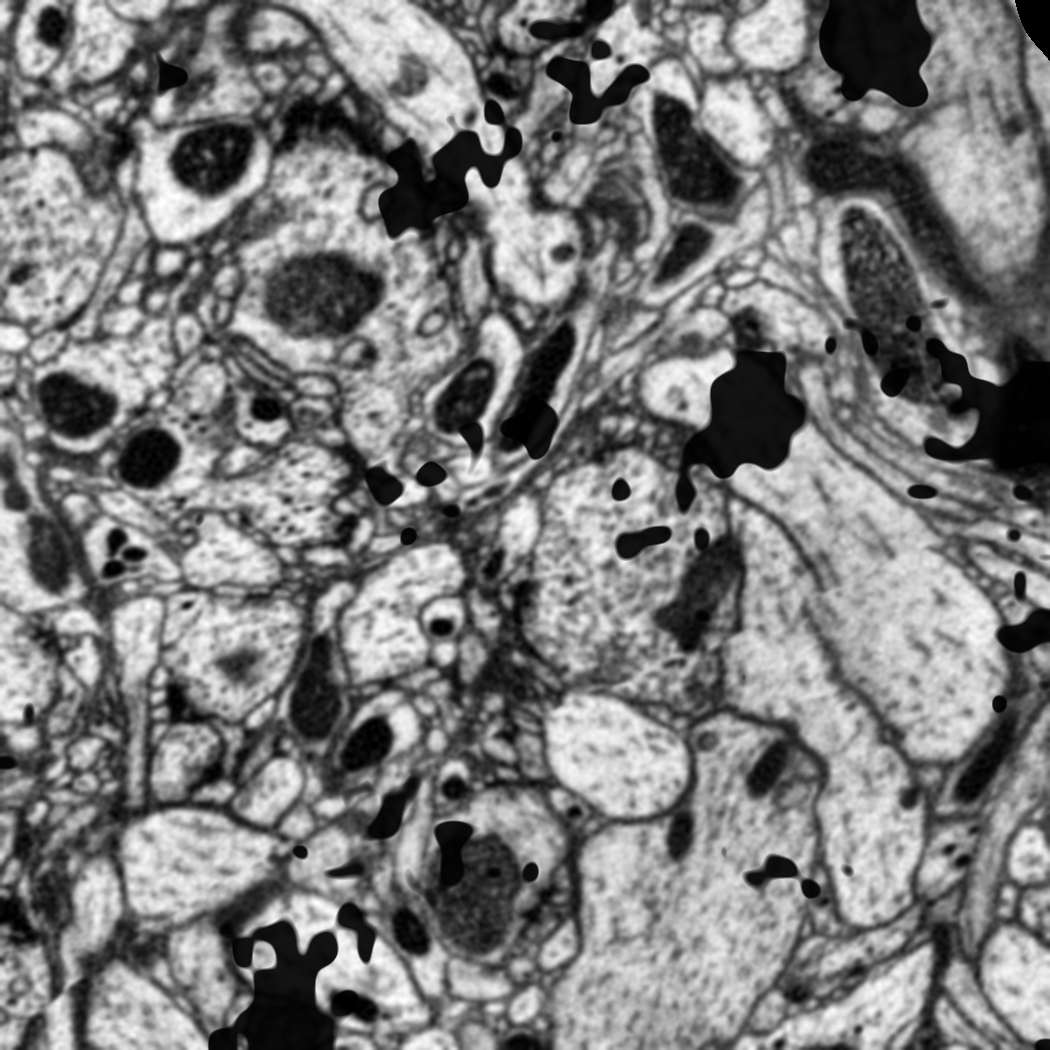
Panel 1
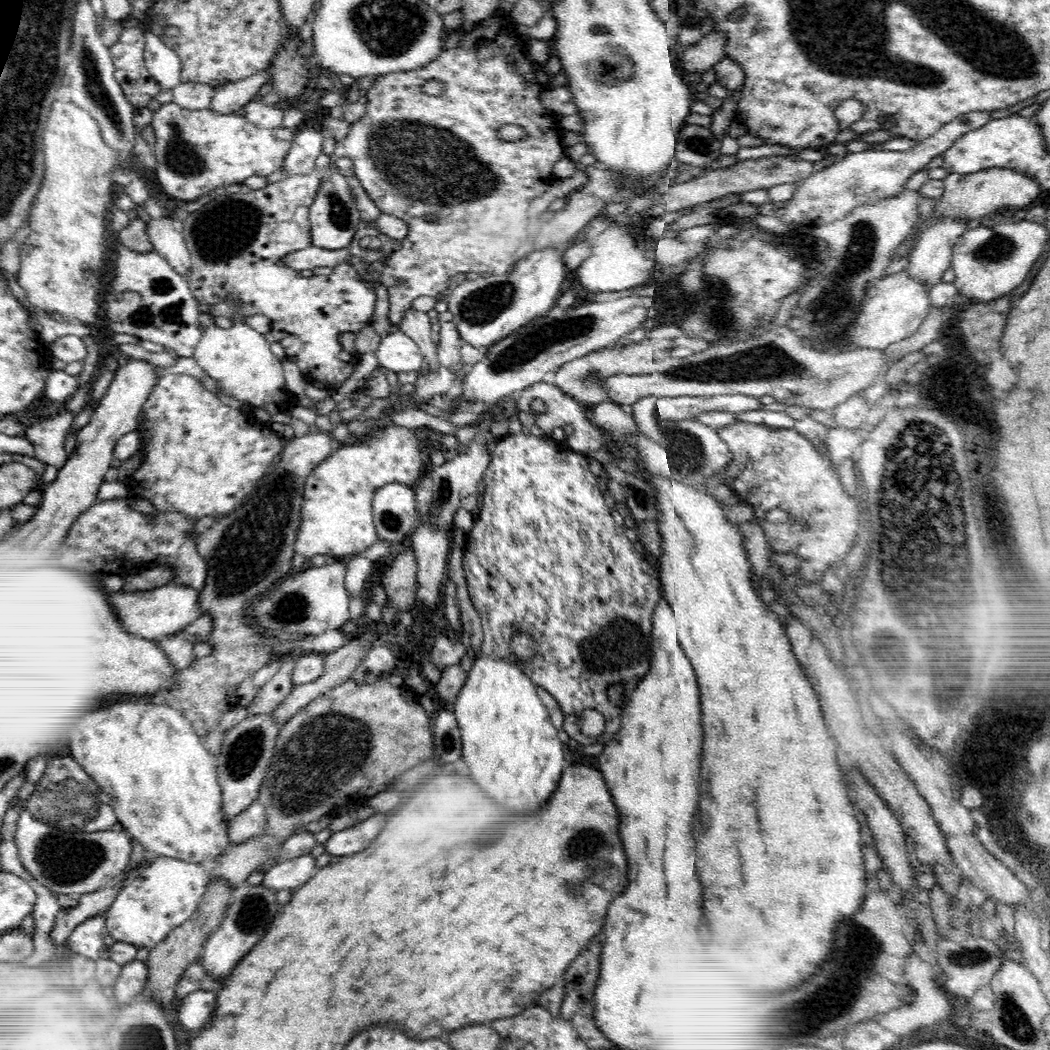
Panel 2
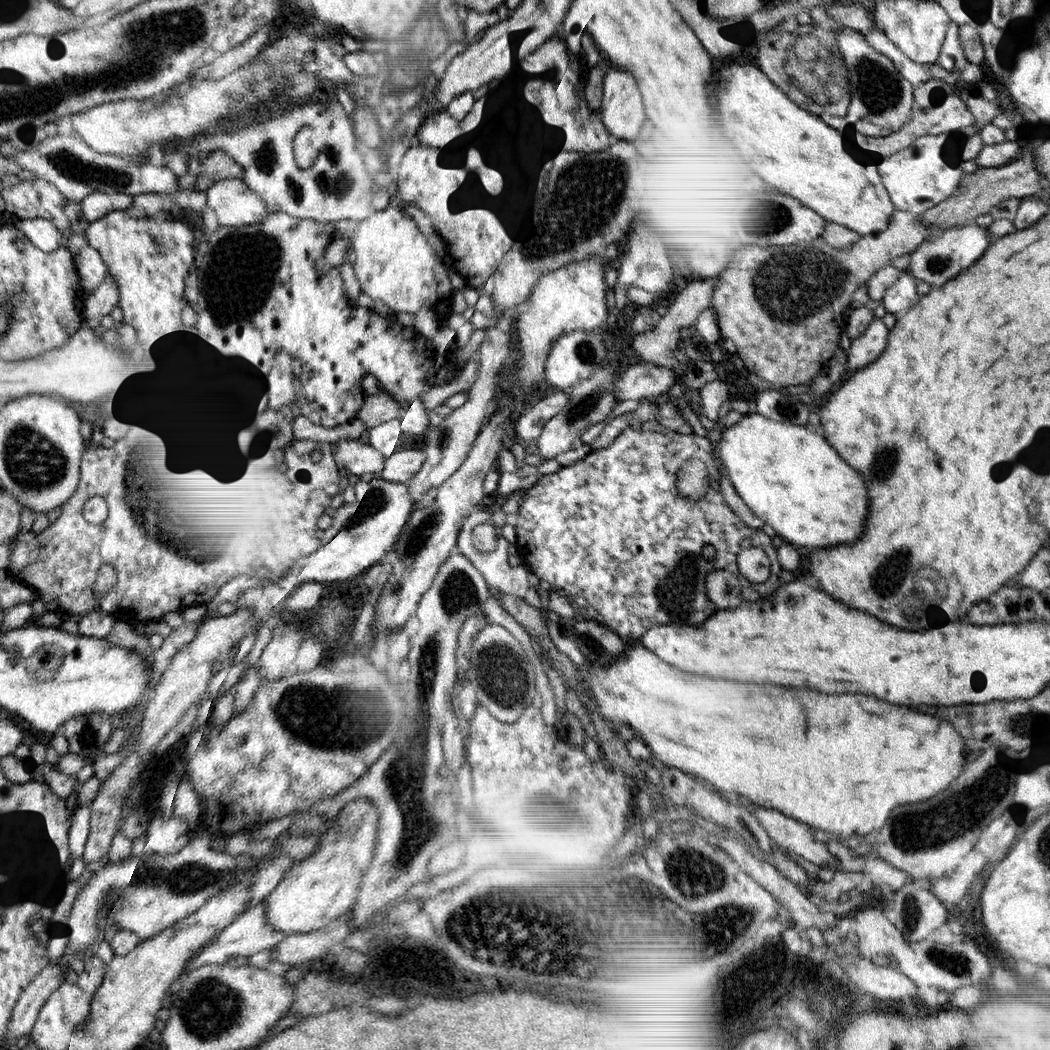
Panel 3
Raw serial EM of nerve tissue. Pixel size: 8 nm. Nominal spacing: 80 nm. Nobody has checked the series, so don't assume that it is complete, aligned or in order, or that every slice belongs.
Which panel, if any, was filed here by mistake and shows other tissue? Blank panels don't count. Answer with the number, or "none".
none

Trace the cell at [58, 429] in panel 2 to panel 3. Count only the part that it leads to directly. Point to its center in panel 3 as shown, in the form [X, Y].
[455, 28]

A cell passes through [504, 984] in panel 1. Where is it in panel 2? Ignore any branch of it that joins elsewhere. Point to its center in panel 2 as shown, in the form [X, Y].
[251, 822]

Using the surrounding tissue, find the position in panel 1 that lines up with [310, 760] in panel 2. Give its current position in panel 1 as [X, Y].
[463, 898]

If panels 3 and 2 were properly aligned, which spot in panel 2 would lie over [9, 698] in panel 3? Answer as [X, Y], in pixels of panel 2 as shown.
[647, 36]

